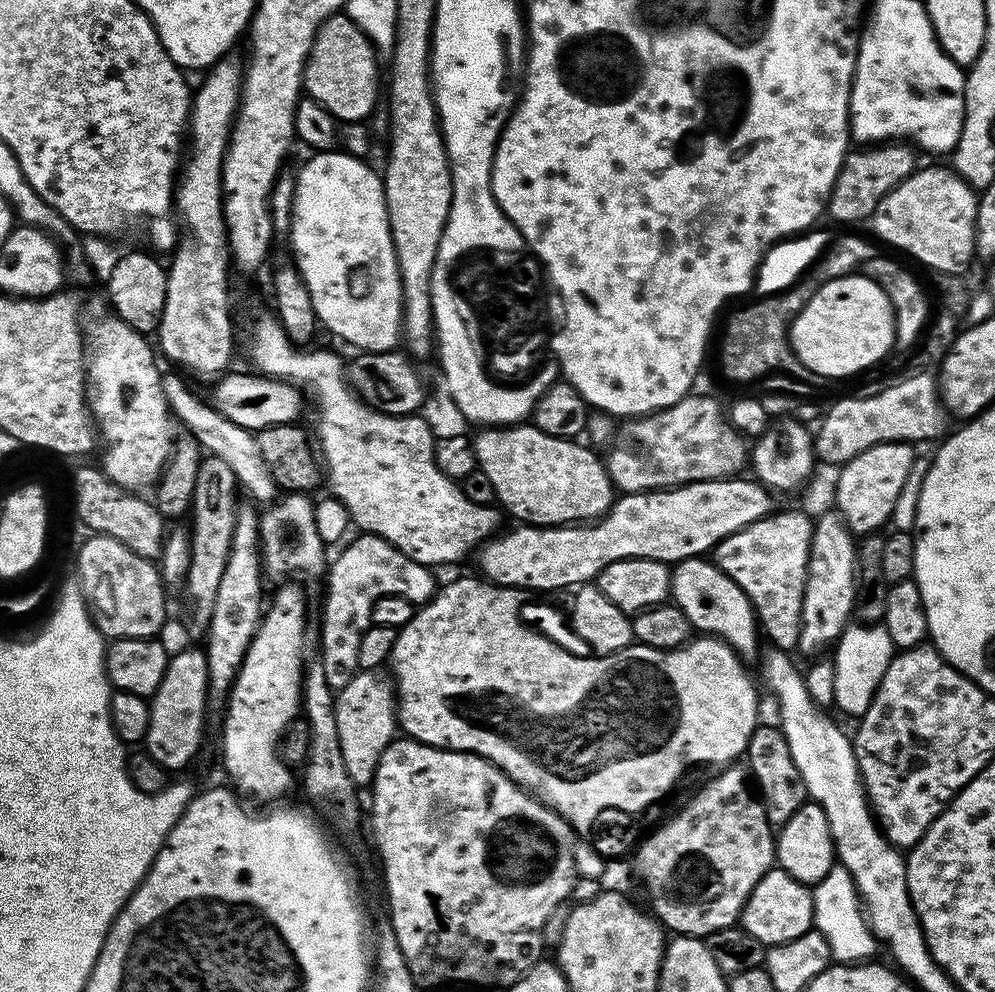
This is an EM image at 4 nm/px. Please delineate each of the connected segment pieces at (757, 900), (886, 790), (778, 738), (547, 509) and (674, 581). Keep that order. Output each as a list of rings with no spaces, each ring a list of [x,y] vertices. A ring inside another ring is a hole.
[[[773,867],[761,878],[750,894],[742,913],[742,927],[745,932],[758,938],[765,946],[785,944],[813,927],[812,893],[809,885],[801,884],[783,868]]]
[[[858,722],[864,730],[854,730],[854,751],[856,765],[860,771],[860,782],[864,785],[864,795],[867,796],[870,811],[882,825],[884,839],[897,850],[911,850],[924,837],[924,831],[939,818],[948,807],[953,796],[956,795],[952,780],[956,778],[954,766],[928,766],[914,770],[912,774],[898,774],[902,772],[894,764],[882,766],[882,758],[888,754],[880,752],[878,742],[872,742],[876,736],[870,734],[868,722]]]
[[[761,723],[755,730],[752,731],[752,737],[750,738],[750,742],[748,743],[748,750],[746,753],[746,761],[748,760],[748,768],[747,771],[750,773],[752,771],[752,776],[756,779],[756,784],[760,787],[760,792],[758,791],[759,799],[762,801],[764,805],[764,813],[766,814],[766,818],[768,819],[769,824],[772,825],[773,829],[779,830],[783,828],[784,824],[790,817],[793,816],[800,809],[801,806],[809,799],[808,791],[806,790],[806,786],[802,782],[802,774],[798,770],[798,766],[794,766],[794,758],[790,754],[790,746],[788,745],[788,740],[784,737],[783,732],[780,731],[779,727],[773,726],[772,728],[768,724]]]
[[[531,422],[511,426],[484,426],[472,445],[476,451],[479,475],[488,479],[494,495],[500,499],[499,507],[505,513],[517,516],[517,521],[528,526],[572,526],[577,522],[592,522],[604,515],[614,503],[614,485],[608,476],[605,461],[588,448],[576,444],[575,439],[563,440],[538,430]]]
[[[693,558],[679,561],[670,572],[670,596],[684,611],[693,629],[711,629],[711,635],[722,637],[741,658],[749,658],[748,656],[755,654],[758,622],[752,605],[748,603],[748,595],[732,581],[732,577],[717,568],[711,559]],[[711,624],[713,629],[708,628]],[[726,629],[728,633],[724,633]]]

